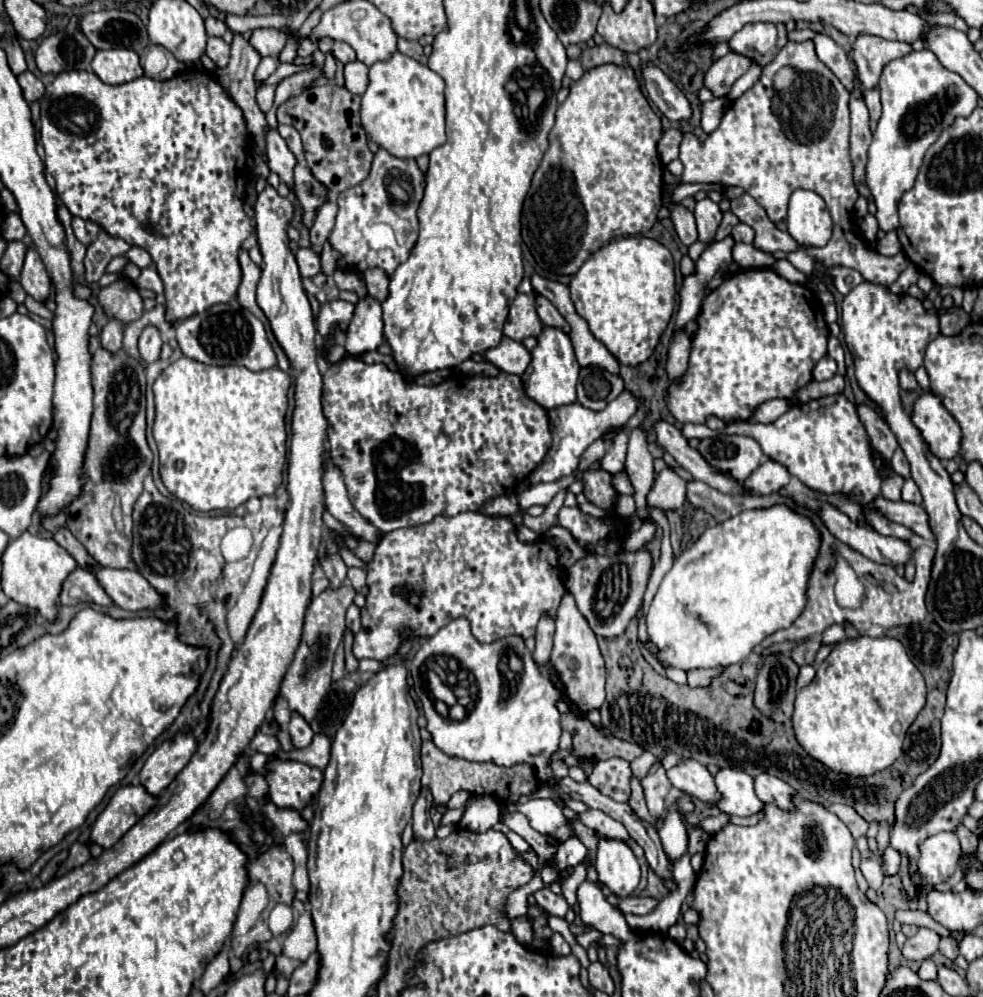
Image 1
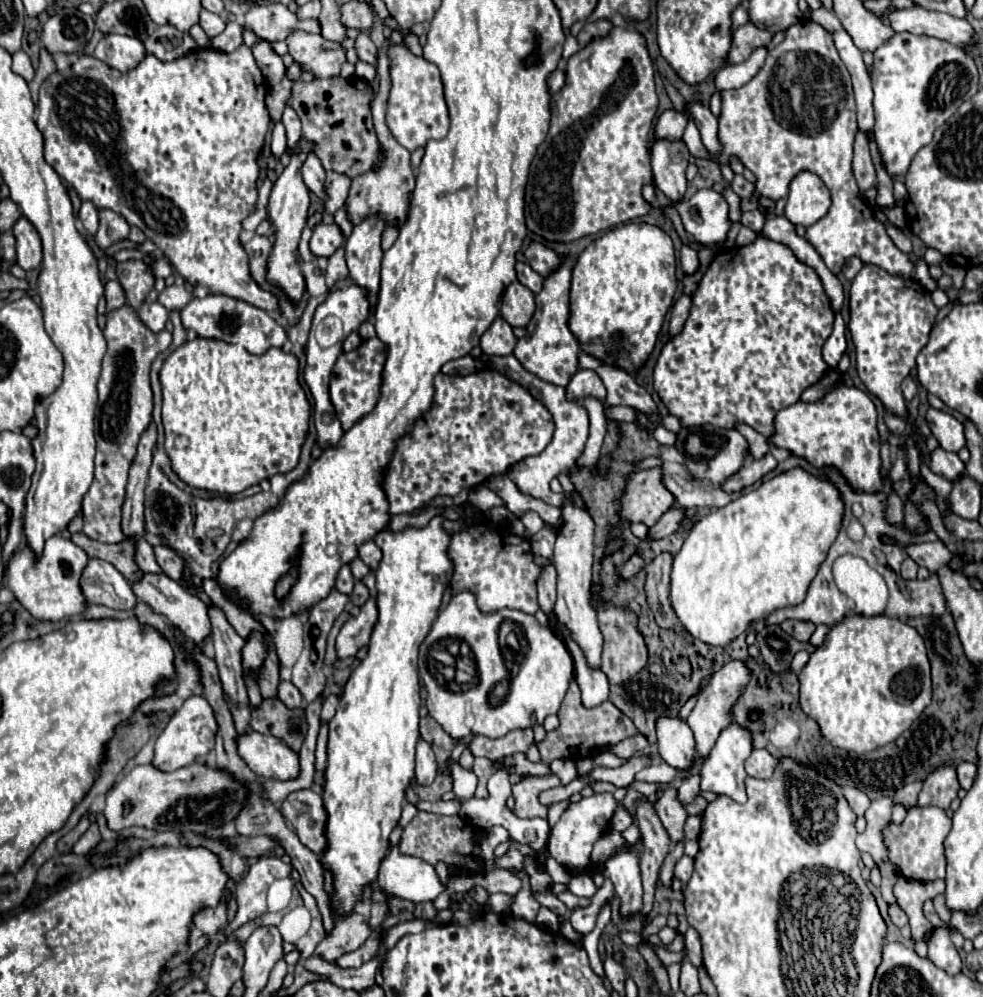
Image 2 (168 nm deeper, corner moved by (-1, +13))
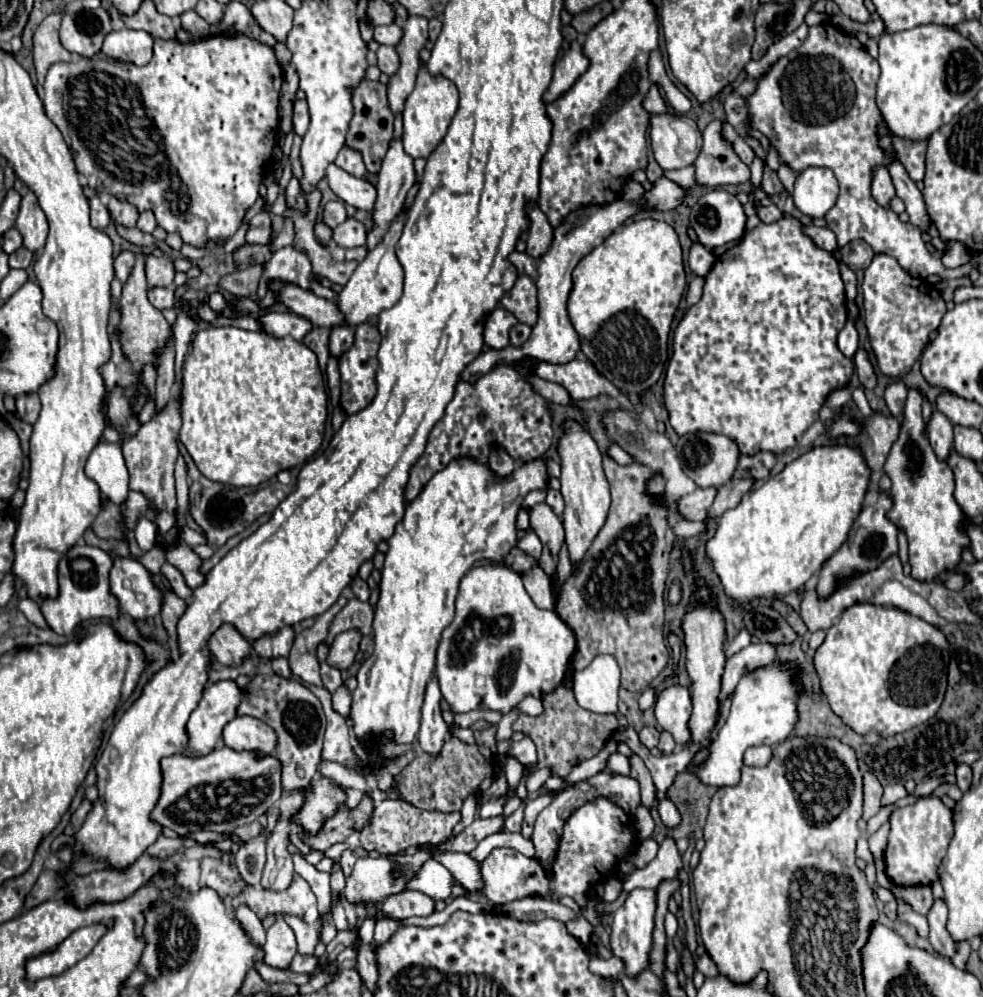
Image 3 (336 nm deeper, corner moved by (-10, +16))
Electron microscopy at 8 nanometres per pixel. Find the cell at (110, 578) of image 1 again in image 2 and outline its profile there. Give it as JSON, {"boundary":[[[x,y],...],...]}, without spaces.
{"boundary":[[[147,573],[147,575],[143,575],[141,581],[133,583],[131,587],[133,587],[135,595],[139,599],[143,599],[145,603],[149,603],[159,615],[169,617],[169,621],[175,627],[179,627],[185,633],[187,639],[191,639],[195,643],[203,643],[211,635],[211,621],[209,621],[209,615],[207,615],[207,605],[201,599],[197,599],[195,595],[187,593],[177,581],[173,581],[173,579],[165,577],[165,575]]]}

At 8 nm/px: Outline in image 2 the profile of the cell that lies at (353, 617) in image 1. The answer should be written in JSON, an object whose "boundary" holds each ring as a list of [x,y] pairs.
{"boundary":[[[357,581],[354,585],[353,589],[353,601],[355,601],[355,605],[363,605],[365,603],[365,600],[369,599],[370,597],[370,592],[368,588],[363,585],[362,581]]]}

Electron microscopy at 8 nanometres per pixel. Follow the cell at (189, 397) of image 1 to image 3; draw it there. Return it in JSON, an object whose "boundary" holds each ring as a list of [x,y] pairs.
{"boundary":[[[204,328],[194,336],[192,352],[184,360],[180,392],[180,442],[198,470],[228,486],[258,486],[282,470],[306,462],[322,444],[328,416],[328,396],[316,354],[294,338],[272,338],[266,332],[240,328]]]}

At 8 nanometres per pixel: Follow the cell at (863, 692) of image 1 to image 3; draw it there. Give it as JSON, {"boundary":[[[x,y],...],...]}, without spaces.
{"boundary":[[[854,604],[828,630],[824,644],[814,652],[814,666],[822,694],[826,696],[832,712],[846,726],[850,726],[856,734],[876,732],[878,736],[888,738],[912,730],[938,712],[946,690],[946,648],[948,644],[944,634],[922,618],[910,616],[898,608]]]}

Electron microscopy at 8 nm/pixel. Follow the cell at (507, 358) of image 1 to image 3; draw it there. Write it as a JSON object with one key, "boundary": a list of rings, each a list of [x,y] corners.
{"boundary":[[[496,308],[486,318],[486,324],[484,324],[484,342],[490,348],[498,348],[498,350],[510,346],[510,330],[516,324],[518,324],[518,320],[514,318],[514,314],[506,312],[504,308]]]}

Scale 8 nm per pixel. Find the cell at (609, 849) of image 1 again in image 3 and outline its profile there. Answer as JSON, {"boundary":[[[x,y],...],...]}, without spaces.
{"boundary":[[[634,888],[624,906],[614,912],[610,946],[614,956],[622,958],[626,964],[624,974],[636,976],[640,970],[648,968],[648,952],[652,948],[652,928],[654,928],[654,910],[656,910],[656,890],[652,888]]]}

